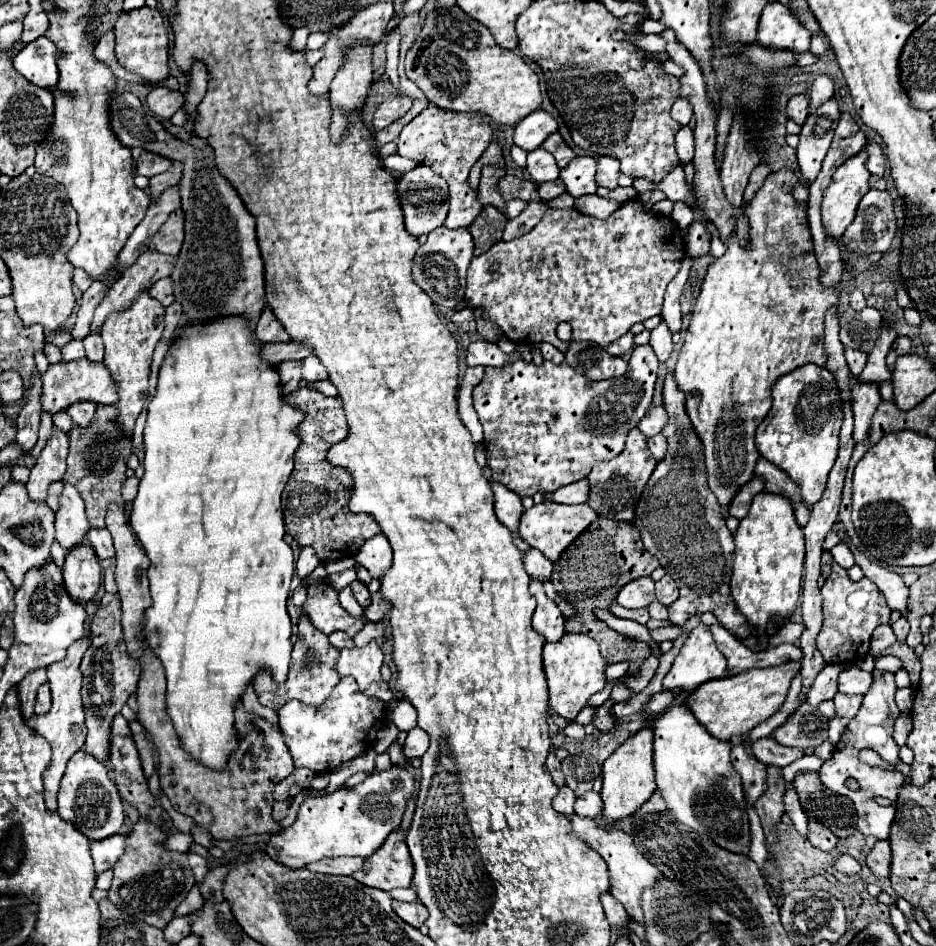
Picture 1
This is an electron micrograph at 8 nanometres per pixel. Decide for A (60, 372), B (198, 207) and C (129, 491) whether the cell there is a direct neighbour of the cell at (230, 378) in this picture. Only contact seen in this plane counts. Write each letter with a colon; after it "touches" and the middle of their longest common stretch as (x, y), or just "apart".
A: apart
B: touches (220, 317)
C: touches (136, 493)

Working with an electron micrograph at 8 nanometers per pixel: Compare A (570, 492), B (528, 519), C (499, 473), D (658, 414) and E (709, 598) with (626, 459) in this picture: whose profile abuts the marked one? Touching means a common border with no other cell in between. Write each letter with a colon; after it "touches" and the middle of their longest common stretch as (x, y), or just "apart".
A: touches (588, 489)
B: touches (592, 509)
C: touches (617, 454)
D: touches (641, 432)
E: touches (642, 491)

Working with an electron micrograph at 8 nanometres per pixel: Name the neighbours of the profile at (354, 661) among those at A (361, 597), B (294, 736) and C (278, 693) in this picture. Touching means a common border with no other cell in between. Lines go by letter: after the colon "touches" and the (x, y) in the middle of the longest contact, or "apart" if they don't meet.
A: apart
B: touches (362, 691)
C: touches (335, 666)

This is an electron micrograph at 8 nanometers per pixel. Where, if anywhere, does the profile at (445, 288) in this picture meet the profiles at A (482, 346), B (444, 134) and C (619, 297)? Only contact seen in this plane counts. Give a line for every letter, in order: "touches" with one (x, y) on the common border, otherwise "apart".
A: apart
B: touches (455, 228)
C: touches (466, 280)

